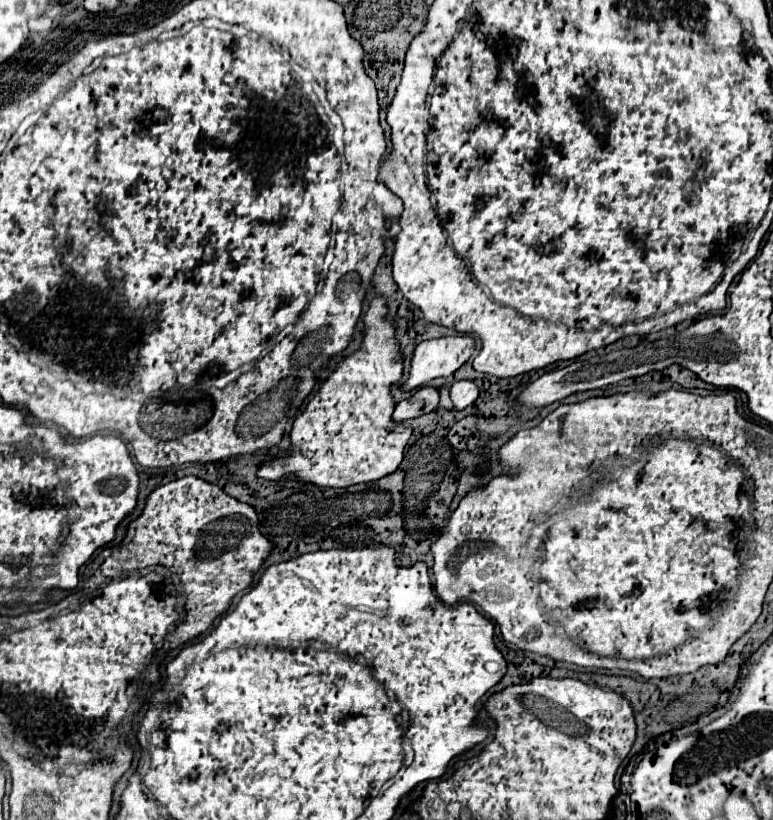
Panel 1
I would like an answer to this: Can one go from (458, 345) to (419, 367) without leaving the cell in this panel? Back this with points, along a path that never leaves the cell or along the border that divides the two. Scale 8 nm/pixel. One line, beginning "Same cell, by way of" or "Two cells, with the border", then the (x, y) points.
Same cell, by way of (436, 357)

